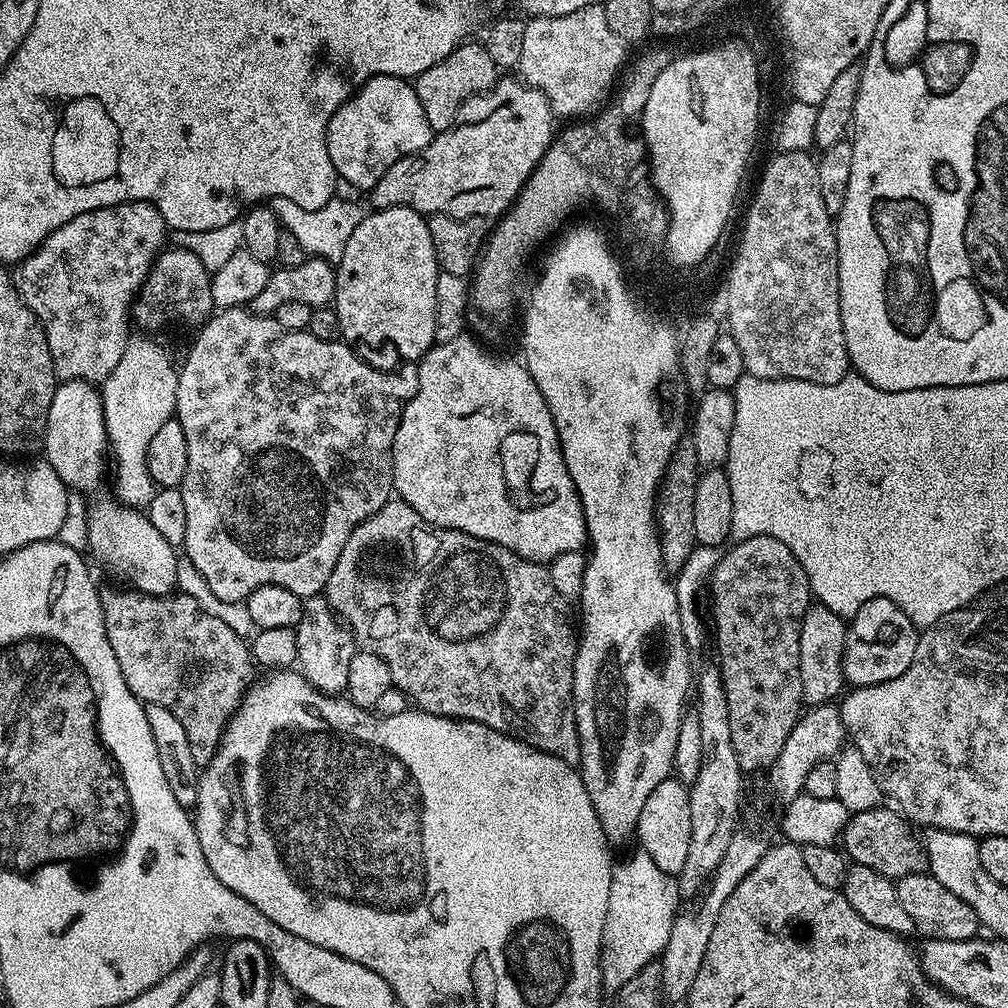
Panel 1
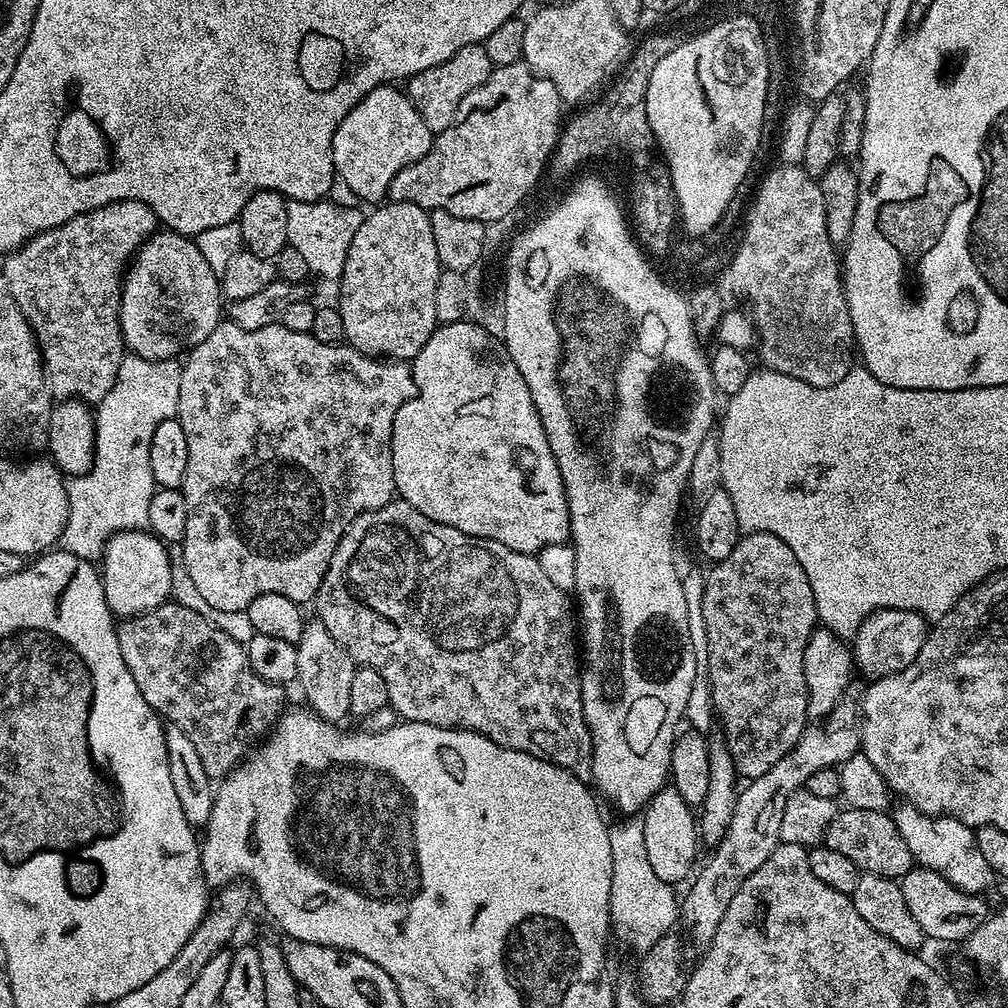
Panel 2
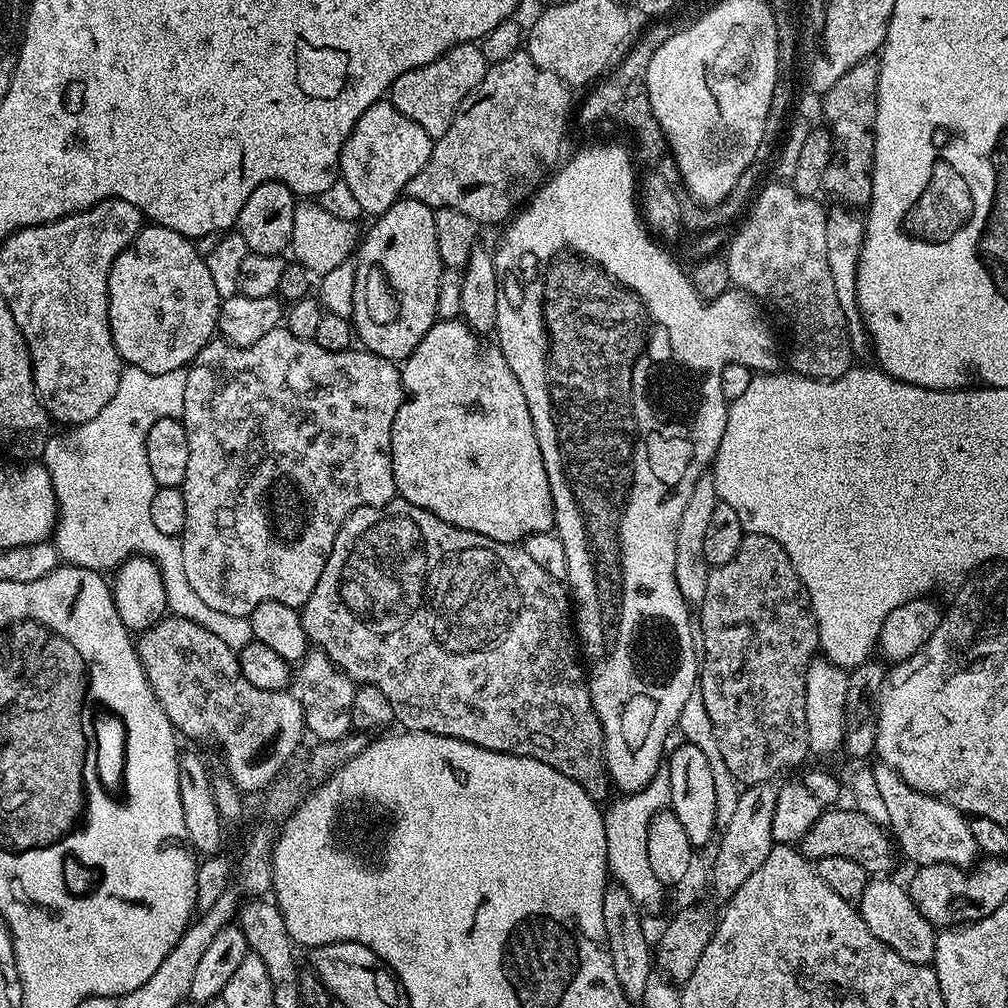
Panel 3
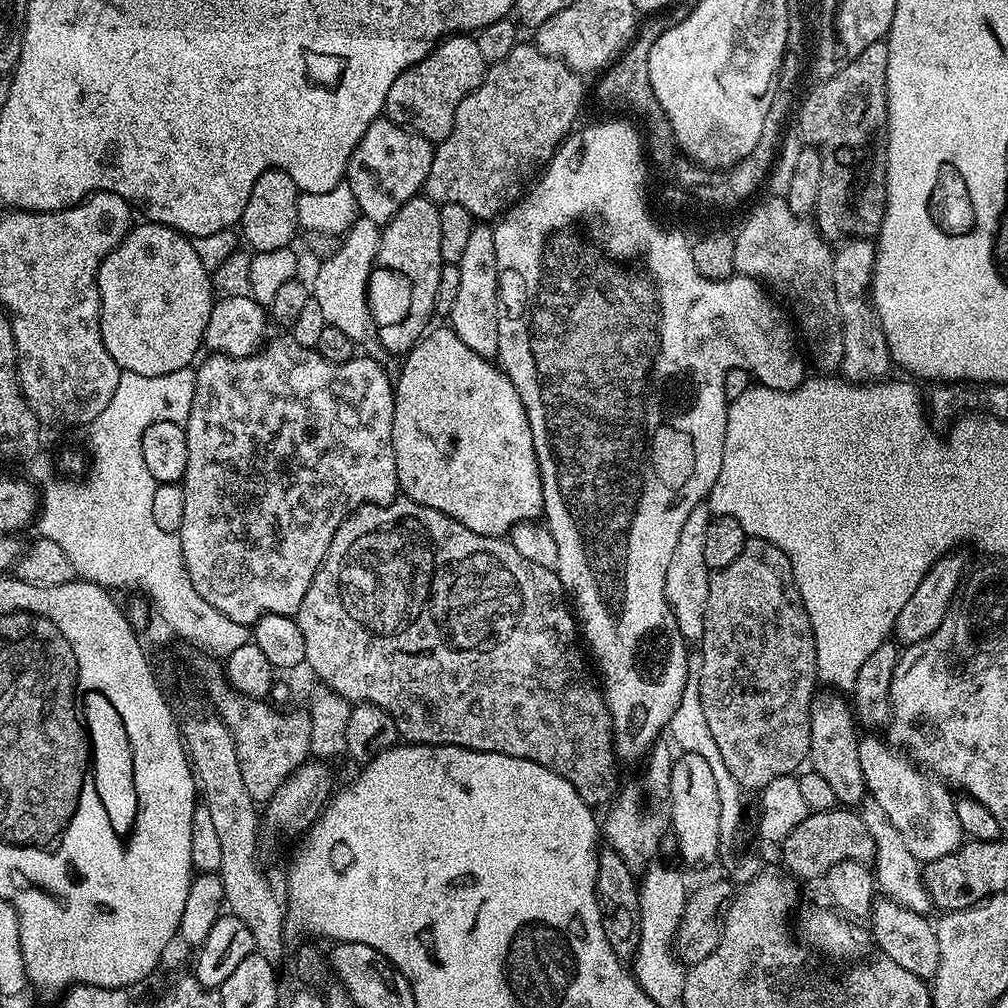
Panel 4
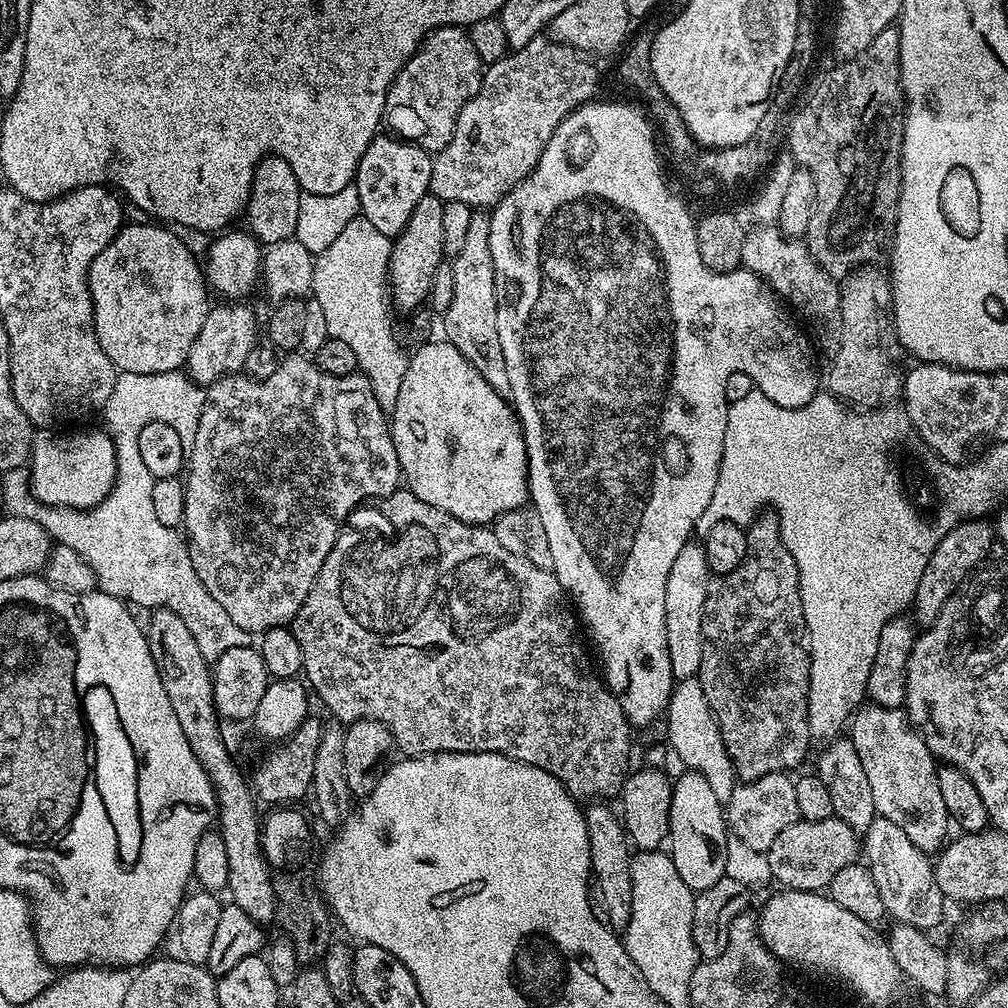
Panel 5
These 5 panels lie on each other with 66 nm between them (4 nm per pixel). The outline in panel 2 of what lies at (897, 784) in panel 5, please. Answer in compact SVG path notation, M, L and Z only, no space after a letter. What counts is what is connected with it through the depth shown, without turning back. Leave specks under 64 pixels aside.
M901 803L901 808L894 812L898 834L906 841L913 861L921 868L929 868L942 874L952 885L963 892L988 894L992 883L998 880L996 871L986 862L982 850L978 850L976 833L952 816L931 816L914 805Z

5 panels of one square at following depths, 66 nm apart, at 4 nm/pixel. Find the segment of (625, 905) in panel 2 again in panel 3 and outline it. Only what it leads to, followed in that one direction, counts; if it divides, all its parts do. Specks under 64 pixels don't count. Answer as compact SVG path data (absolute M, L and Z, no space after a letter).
M662 762L654 778L642 790L621 795L609 809L604 812L606 826L606 858L608 870L615 883L621 884L636 903L637 909L656 908L664 900L666 888L654 876L650 866L647 850L647 831L656 813L671 803L670 770L666 762Z

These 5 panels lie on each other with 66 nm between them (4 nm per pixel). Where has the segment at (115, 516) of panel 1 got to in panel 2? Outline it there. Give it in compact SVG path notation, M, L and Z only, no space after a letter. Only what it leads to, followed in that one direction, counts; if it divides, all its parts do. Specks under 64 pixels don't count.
M148 530L115 532L104 545L102 579L106 602L113 616L127 618L154 610L169 603L172 596L172 558L169 549L163 540Z

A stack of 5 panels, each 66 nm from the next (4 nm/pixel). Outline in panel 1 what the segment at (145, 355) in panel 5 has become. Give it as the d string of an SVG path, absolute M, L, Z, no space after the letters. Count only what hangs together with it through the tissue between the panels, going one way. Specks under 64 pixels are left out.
M168 246L157 256L152 268L148 272L144 285L140 288L139 294L136 296L136 302L132 305L131 319L140 328L145 328L145 333L156 334L152 332L160 332L163 328L168 328L174 322L184 322L199 326L207 320L215 309L213 302L211 273L200 262L200 258L192 251L179 246Z

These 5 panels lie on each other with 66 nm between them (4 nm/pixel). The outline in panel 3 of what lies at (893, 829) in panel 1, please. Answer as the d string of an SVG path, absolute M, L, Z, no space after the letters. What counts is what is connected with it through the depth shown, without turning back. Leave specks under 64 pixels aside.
M832 806L821 811L818 822L810 826L810 830L798 842L798 847L807 860L815 862L827 856L850 858L869 874L891 873L888 871L891 870L896 856L898 857L893 837L886 831L885 825L875 824L873 820L866 818L866 814L851 806Z

